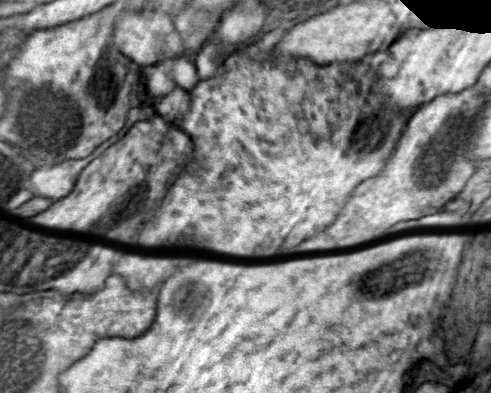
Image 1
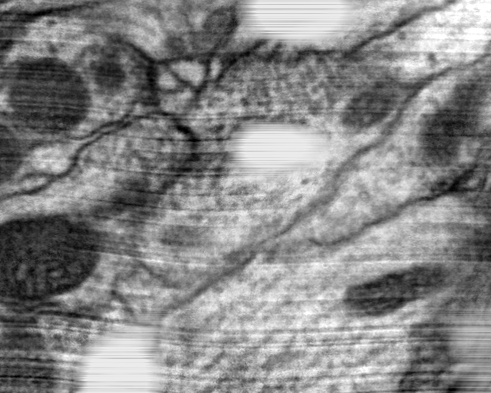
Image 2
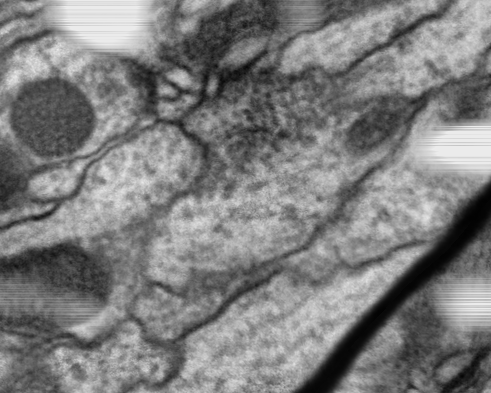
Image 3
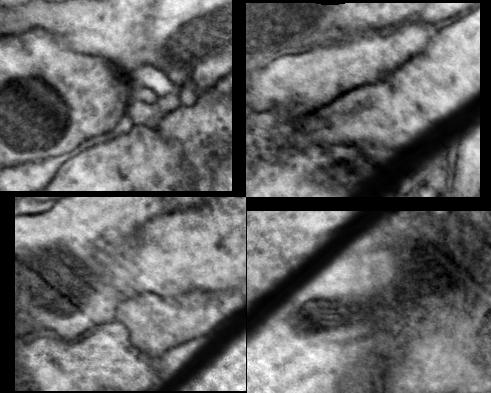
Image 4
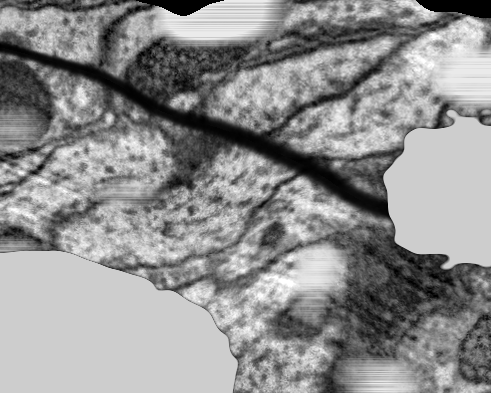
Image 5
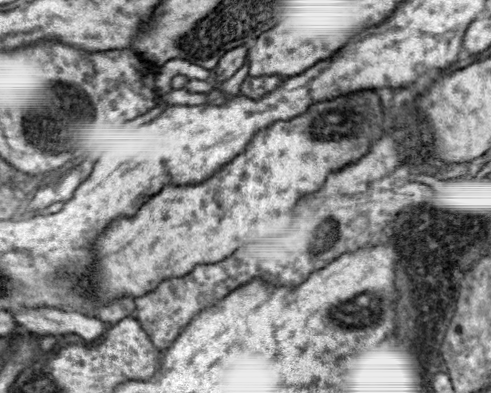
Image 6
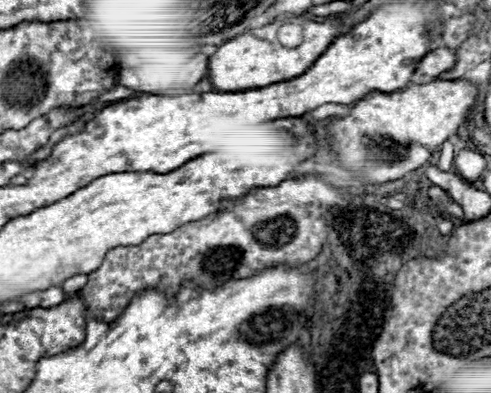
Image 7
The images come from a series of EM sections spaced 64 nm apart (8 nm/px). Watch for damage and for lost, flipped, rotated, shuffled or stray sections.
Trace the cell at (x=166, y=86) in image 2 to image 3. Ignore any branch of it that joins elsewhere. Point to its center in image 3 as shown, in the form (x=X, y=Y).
(x=161, y=89)

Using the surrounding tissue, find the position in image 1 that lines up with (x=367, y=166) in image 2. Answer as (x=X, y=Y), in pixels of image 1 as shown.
(x=363, y=194)

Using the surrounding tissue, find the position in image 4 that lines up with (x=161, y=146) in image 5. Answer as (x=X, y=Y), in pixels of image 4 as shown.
(x=177, y=150)

